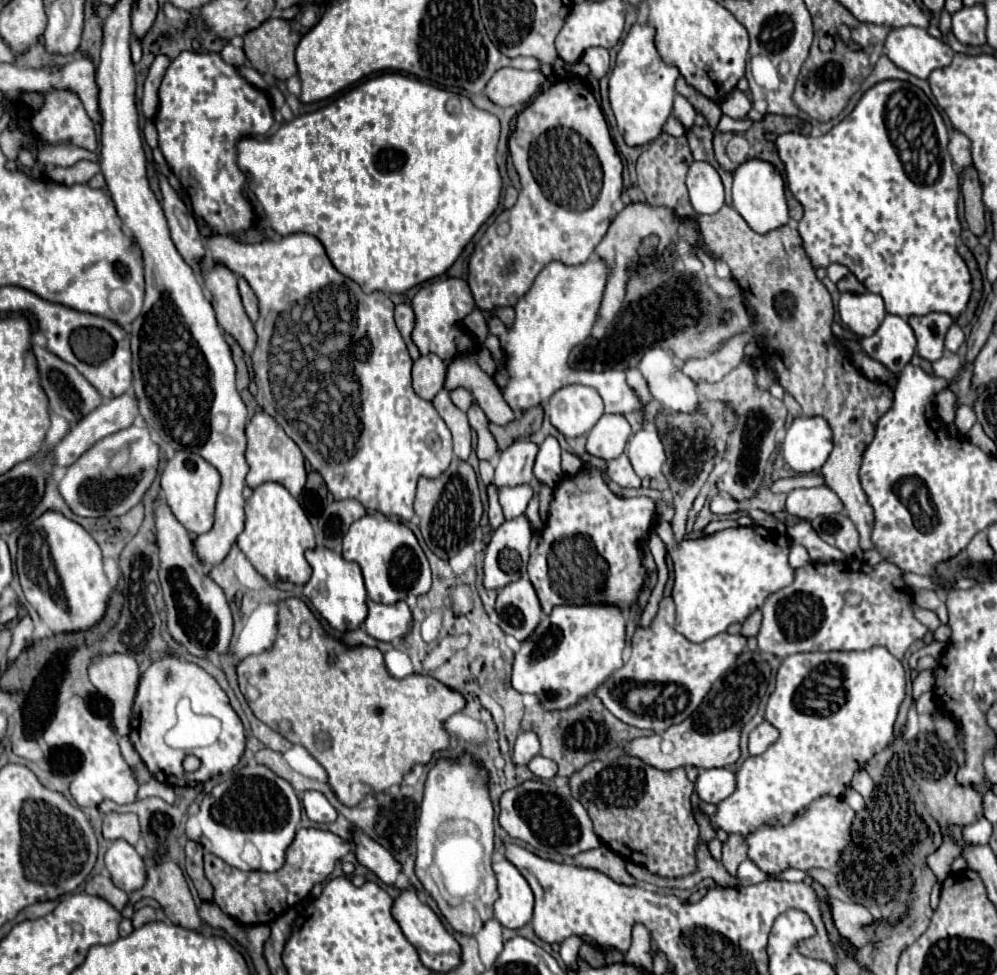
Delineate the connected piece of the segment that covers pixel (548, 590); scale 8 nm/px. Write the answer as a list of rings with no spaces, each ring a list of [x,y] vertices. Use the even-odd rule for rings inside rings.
[[[620,455],[606,463],[606,473],[596,467],[582,467],[580,473],[560,479],[560,483],[554,487],[546,525],[540,533],[538,547],[530,553],[527,564],[530,583],[534,585],[546,615],[556,605],[582,603],[630,609],[644,591],[644,585],[648,583],[648,571],[642,565],[640,543],[654,525],[656,503],[648,497],[622,499],[608,489],[606,481],[628,479],[638,479],[638,475],[632,471],[628,457]],[[582,555],[586,555],[586,563],[578,563],[578,557]]]

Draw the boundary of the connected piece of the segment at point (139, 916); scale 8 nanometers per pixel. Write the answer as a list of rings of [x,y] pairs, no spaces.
[[[142,907],[142,909],[138,909],[138,911],[134,913],[134,917],[132,917],[132,923],[134,923],[136,929],[142,927],[144,923],[150,923],[150,921],[156,921],[156,911],[154,911],[152,907]]]

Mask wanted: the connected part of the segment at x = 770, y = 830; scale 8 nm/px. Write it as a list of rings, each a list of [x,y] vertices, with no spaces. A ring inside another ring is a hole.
[[[820,797],[820,801],[812,801],[804,813],[798,813],[792,817],[788,825],[760,825],[754,833],[744,835],[744,845],[748,849],[748,859],[758,865],[764,873],[780,873],[784,869],[812,869],[812,867],[822,867],[822,869],[832,869],[836,865],[838,855],[844,851],[844,847],[850,841],[850,825],[852,825],[854,811],[842,797]]]

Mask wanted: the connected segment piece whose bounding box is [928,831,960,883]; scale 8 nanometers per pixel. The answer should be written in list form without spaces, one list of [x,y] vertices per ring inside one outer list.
[[[942,831],[942,835],[944,835],[942,847],[940,847],[934,855],[928,857],[928,867],[930,867],[932,873],[936,875],[938,883],[942,883],[942,881],[948,877],[950,867],[952,867],[952,861],[960,855],[960,849],[958,849],[956,845],[948,845],[948,839],[946,839],[946,833],[944,833],[944,831]]]

